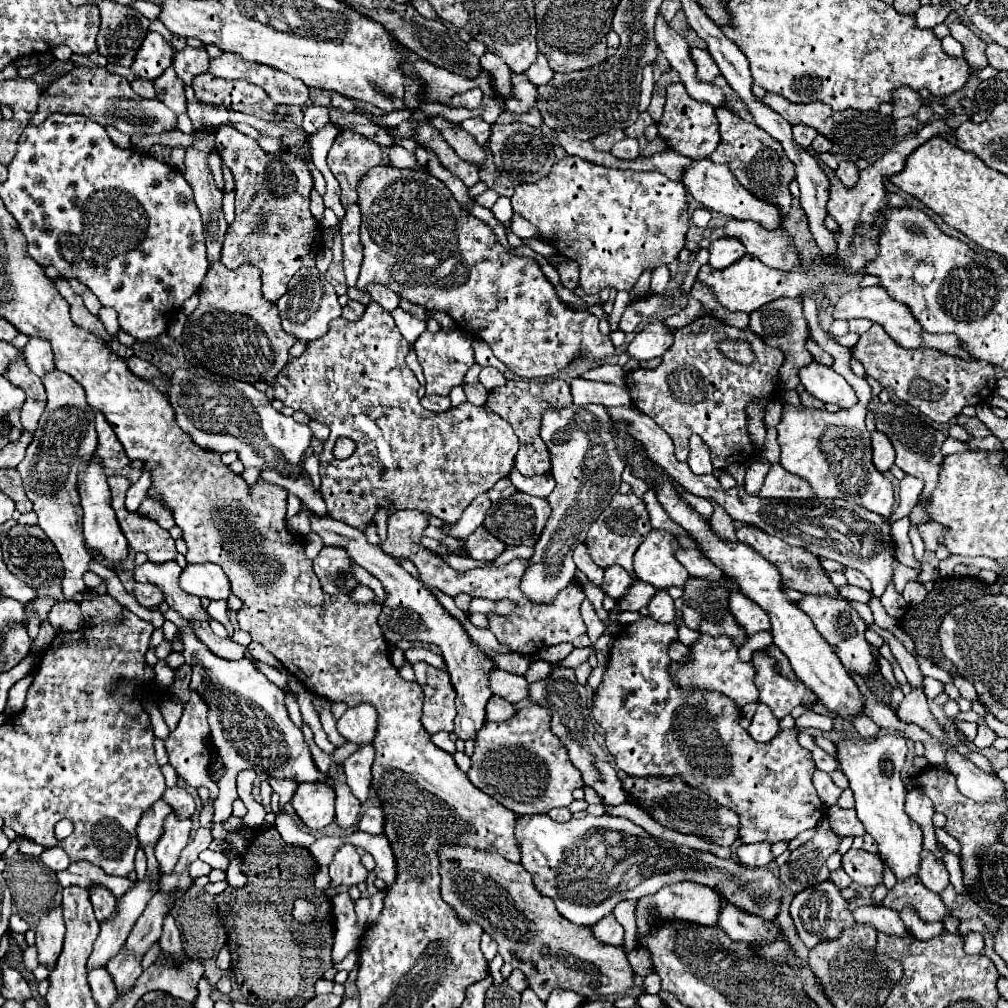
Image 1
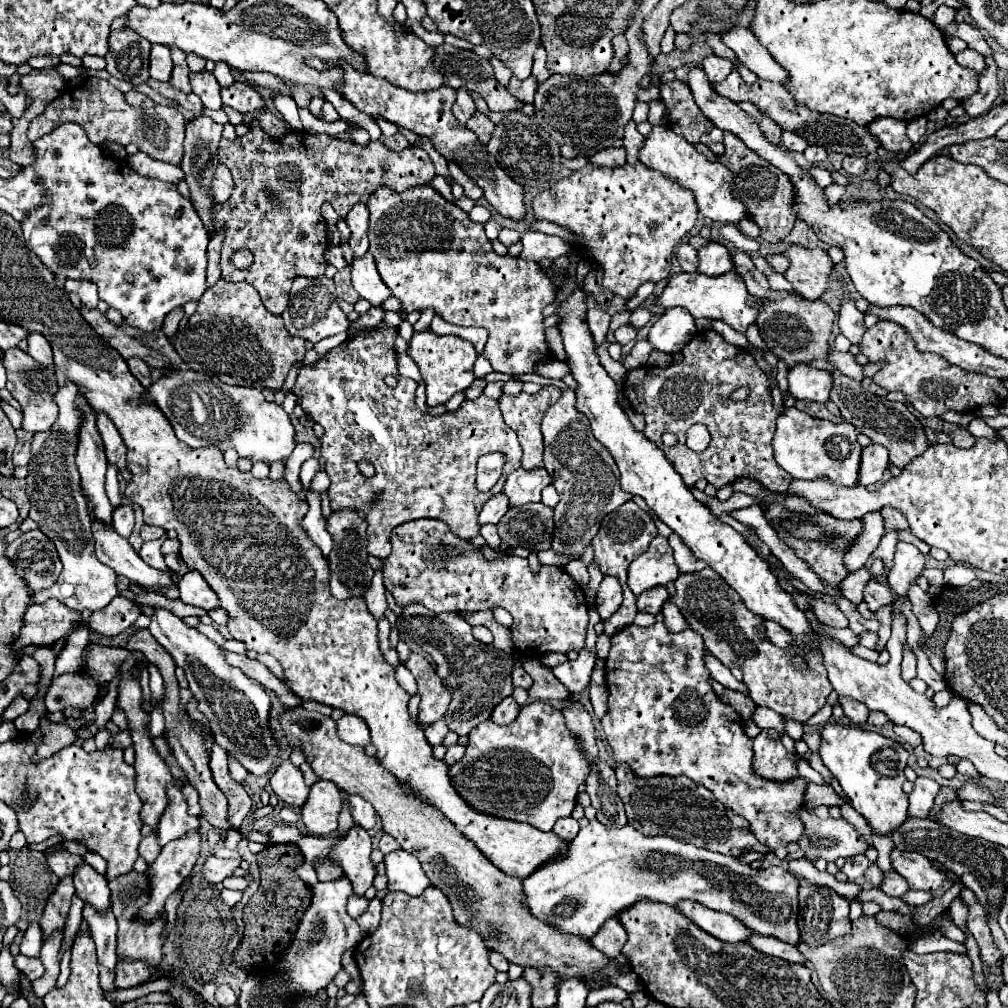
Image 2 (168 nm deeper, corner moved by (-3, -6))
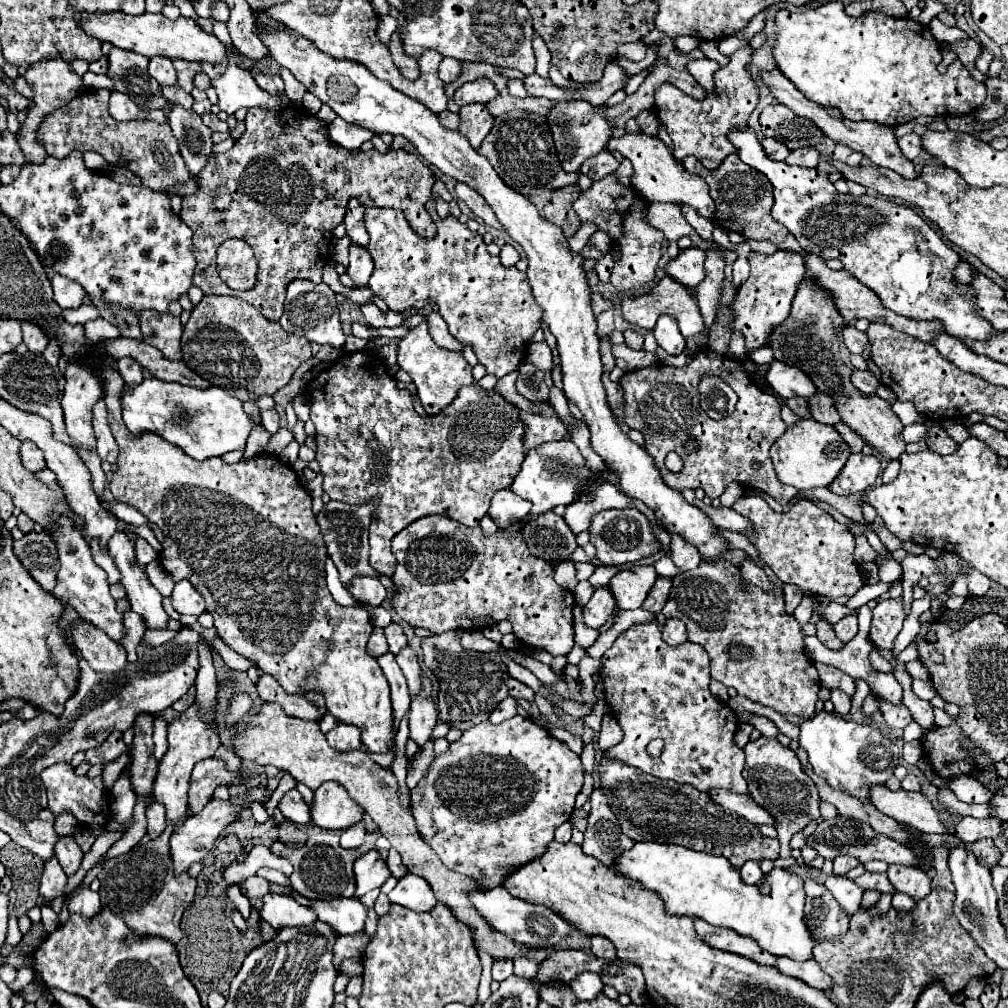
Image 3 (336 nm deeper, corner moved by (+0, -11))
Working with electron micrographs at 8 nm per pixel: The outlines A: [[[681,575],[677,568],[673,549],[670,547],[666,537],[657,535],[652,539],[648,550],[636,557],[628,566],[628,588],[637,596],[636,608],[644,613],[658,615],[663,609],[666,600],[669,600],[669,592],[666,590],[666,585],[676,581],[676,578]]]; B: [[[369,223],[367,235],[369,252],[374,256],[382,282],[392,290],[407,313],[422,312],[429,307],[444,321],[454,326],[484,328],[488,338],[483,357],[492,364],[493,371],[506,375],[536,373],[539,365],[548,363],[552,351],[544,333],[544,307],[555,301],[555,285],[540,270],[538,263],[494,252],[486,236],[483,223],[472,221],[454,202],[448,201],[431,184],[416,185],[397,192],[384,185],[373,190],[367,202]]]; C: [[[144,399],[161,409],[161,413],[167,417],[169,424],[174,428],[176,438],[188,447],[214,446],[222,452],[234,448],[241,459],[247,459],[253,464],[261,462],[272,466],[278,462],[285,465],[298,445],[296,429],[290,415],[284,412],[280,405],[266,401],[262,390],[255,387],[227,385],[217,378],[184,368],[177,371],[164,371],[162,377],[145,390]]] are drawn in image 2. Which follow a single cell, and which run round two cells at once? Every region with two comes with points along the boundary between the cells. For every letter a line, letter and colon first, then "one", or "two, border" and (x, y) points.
A: two, border (665, 586), (659, 585), (649, 588), (637, 596)
B: one
C: one

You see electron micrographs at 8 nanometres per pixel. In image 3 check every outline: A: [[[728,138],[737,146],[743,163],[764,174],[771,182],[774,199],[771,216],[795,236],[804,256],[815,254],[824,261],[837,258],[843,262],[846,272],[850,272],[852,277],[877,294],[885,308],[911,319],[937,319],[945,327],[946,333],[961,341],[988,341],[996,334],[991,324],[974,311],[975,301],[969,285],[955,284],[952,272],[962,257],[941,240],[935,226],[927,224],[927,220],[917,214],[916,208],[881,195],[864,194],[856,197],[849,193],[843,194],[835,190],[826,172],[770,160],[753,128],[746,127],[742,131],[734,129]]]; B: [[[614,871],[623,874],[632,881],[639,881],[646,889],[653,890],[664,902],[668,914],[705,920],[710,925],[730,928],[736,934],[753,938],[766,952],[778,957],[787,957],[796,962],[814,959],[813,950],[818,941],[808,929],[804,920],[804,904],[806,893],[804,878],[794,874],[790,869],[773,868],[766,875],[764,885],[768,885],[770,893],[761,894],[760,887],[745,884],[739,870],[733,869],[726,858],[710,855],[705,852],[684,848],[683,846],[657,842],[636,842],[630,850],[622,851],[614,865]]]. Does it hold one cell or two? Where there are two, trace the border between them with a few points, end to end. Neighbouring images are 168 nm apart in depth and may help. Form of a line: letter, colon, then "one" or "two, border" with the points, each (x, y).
A: one
B: one

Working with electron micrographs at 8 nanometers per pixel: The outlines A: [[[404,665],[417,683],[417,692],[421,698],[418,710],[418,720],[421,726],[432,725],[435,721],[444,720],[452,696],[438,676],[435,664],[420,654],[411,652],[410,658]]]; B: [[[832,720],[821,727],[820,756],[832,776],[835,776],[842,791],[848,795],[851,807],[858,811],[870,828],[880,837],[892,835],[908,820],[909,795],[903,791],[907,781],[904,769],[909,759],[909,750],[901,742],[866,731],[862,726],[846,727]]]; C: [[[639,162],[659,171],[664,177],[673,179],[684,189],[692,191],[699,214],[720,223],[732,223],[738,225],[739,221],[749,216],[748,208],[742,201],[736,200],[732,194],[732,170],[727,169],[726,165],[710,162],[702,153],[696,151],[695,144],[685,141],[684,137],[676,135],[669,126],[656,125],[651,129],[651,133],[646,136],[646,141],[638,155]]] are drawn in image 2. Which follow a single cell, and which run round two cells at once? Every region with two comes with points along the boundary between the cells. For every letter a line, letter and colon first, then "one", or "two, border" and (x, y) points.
A: one
B: one
C: one

